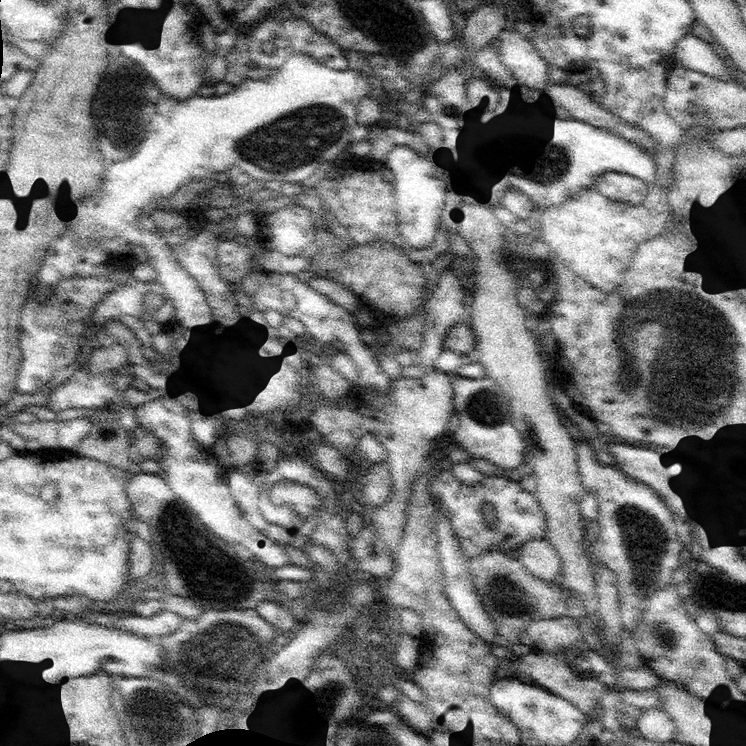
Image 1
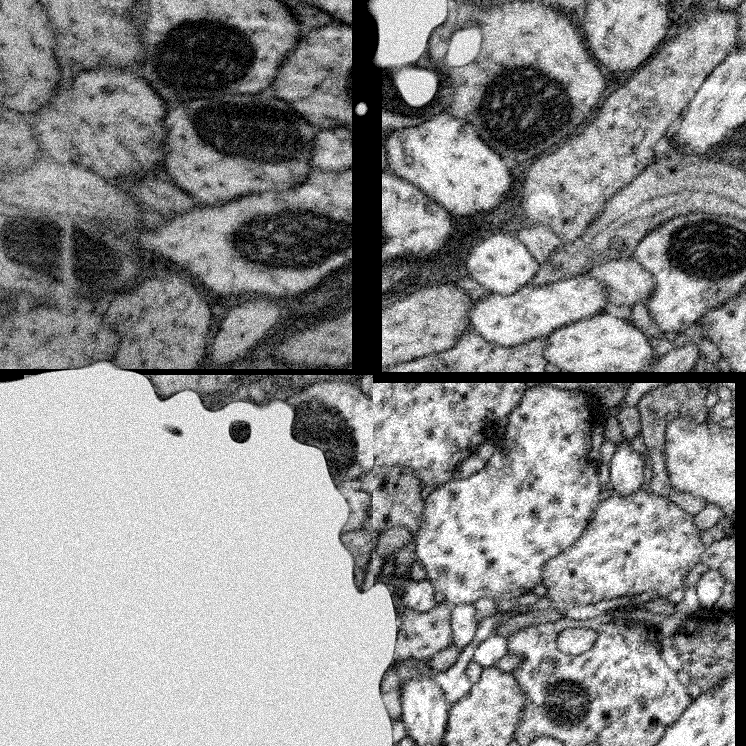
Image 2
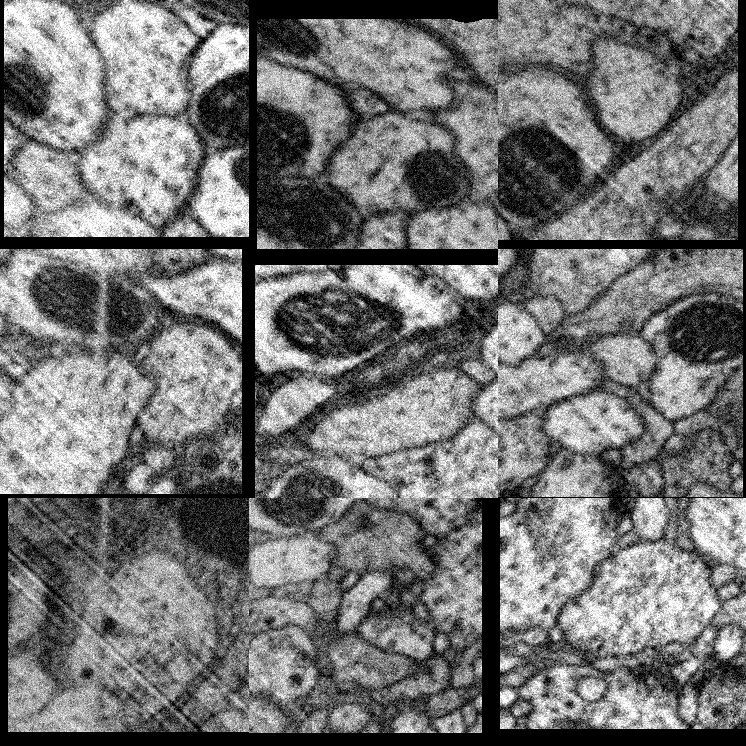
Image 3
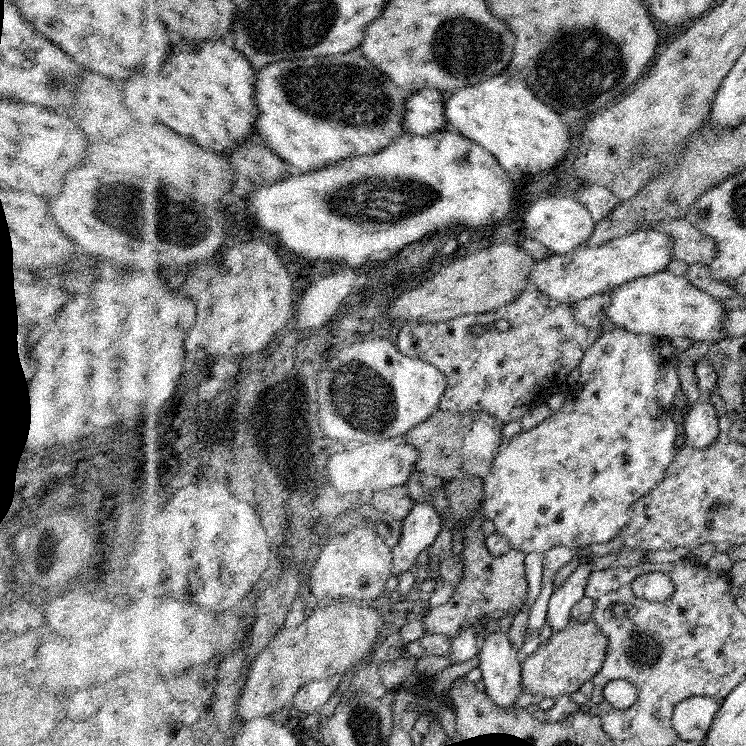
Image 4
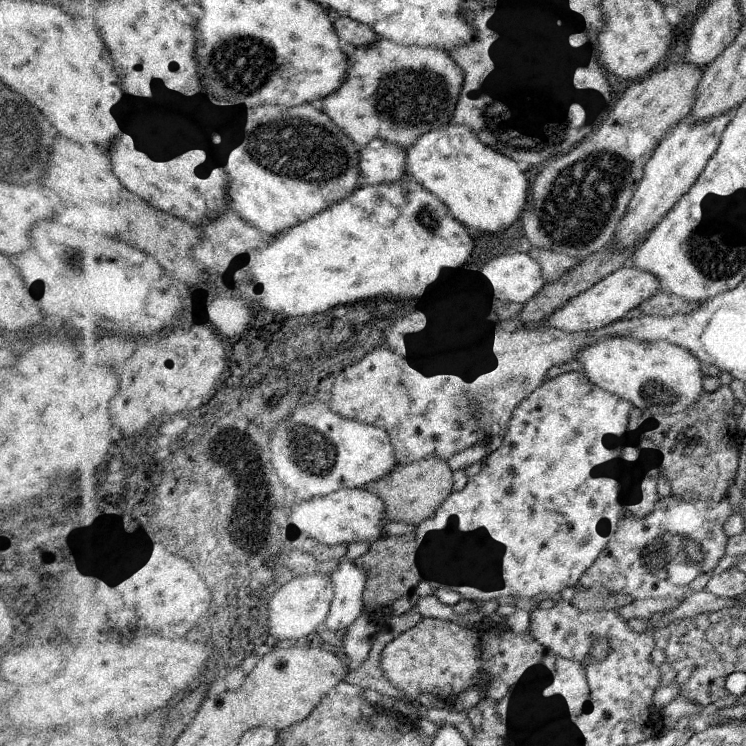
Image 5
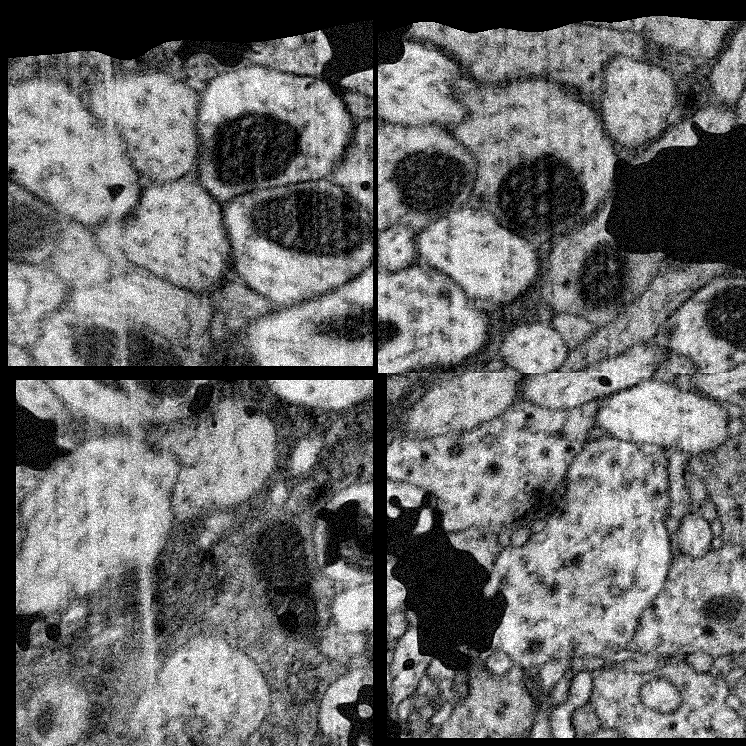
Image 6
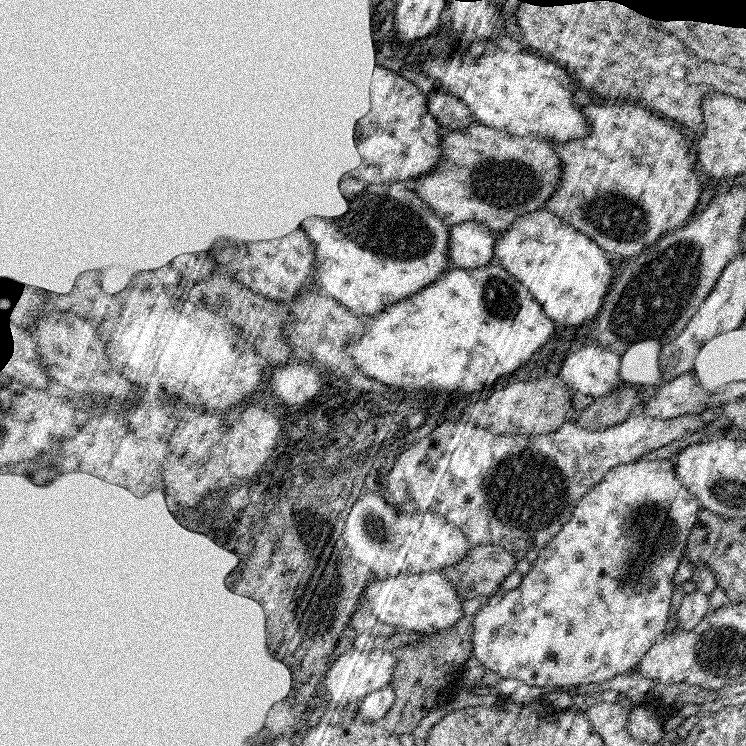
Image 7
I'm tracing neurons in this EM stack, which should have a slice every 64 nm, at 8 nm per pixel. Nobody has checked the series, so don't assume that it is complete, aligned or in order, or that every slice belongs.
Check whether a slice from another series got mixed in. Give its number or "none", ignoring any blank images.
1

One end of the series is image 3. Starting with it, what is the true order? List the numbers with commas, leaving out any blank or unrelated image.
3, 2, 4, 6, 5, 7

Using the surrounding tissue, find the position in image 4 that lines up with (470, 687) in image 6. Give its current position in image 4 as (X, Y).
(469, 571)

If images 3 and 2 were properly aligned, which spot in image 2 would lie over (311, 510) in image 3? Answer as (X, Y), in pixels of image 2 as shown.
(339, 459)

